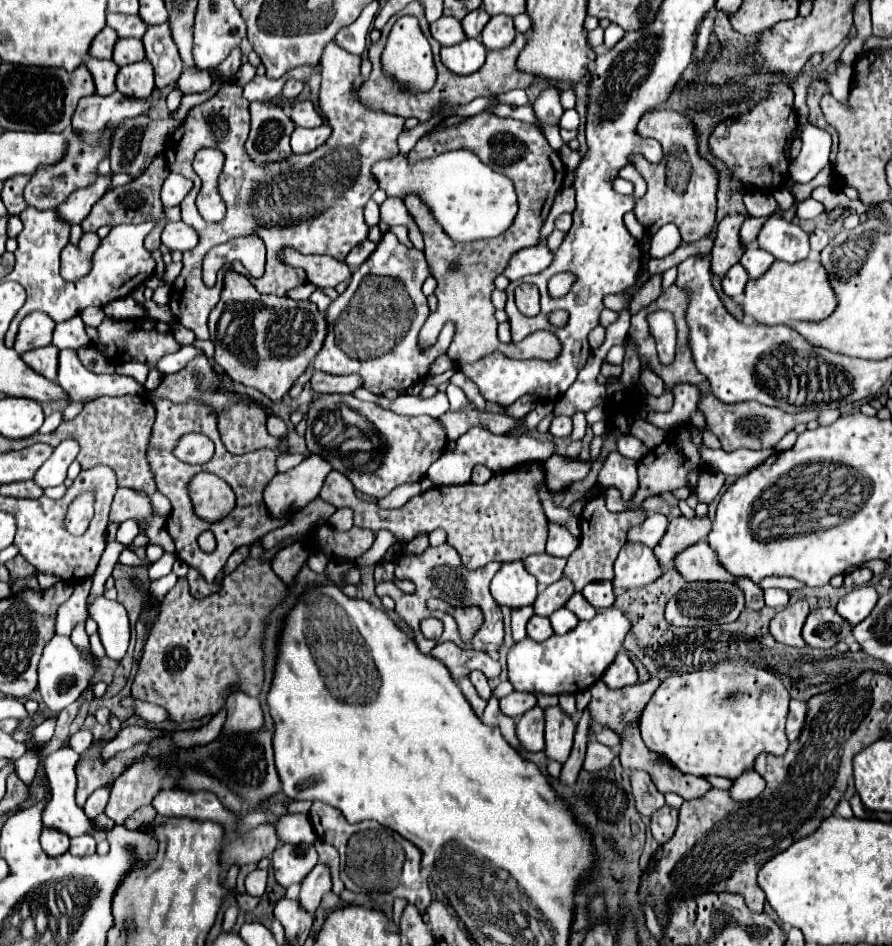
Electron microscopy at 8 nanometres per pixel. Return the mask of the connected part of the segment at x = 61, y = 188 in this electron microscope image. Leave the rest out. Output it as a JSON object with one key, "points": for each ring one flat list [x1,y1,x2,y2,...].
{"points":[[116,124,108,126,108,130,104,130,104,134,100,136,100,142,96,146,88,146,80,138,80,134,70,132,68,134,68,150,66,150,64,158,60,162,56,162,56,166,40,166,40,170,36,170,36,174,32,174,28,186,24,188,24,200,28,202,28,206,32,206,36,210,52,210,52,208,64,204,64,200,74,190,92,186,92,182,96,182,96,178,98,178,98,164,104,158,108,158,108,154,110,154,114,130,116,130]]}

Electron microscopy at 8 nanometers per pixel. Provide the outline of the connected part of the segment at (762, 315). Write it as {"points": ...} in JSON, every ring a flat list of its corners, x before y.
{"points":[[806,258,798,264,786,264,782,260,776,260,764,276,760,276,758,280,748,280,742,308,744,314,754,316,758,324,766,326,792,324,798,320,820,322,836,310,836,294,828,280,828,272,820,260]]}

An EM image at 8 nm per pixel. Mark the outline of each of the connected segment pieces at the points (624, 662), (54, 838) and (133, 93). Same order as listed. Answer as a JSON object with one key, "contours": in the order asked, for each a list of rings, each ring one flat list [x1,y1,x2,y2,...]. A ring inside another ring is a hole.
{"contours":[[[620,652,618,658,612,662,612,666,604,672,602,680,604,680,606,686,618,689,636,684,638,682,638,674,636,674,636,668,634,668,632,660,624,652]],[[46,826,40,832,40,844,48,856,60,856,70,848,70,840,66,838,66,834,60,834,58,830,48,830]],[[140,60,136,64,128,64,120,68,116,76,118,92,130,98,148,98,154,90,154,70,148,60]]]}

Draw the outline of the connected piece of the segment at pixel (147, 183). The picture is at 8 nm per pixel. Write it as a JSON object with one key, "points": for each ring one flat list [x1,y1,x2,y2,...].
{"points":[[158,154,154,158,154,162,148,166,148,170,138,176,136,180,132,180,126,186,118,186,112,192,108,192,104,198,100,198,92,212,84,218,82,222,82,230,84,232,96,232,100,226,118,226,118,224,140,224,146,220,154,220,158,224,158,248,160,248,160,234,162,228,166,226,166,218,164,218,164,208,160,202,160,190,162,184,166,180,166,176,170,174,168,170,168,160,164,158,164,154]]}

